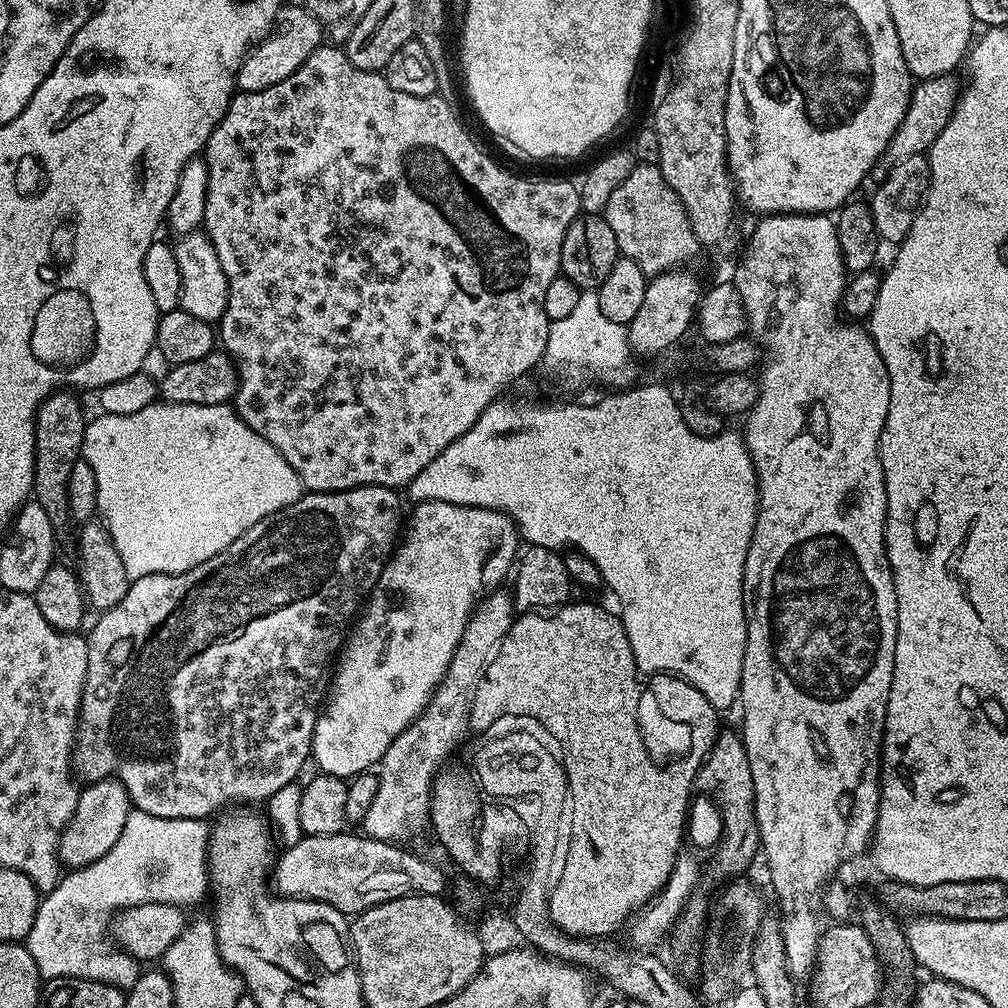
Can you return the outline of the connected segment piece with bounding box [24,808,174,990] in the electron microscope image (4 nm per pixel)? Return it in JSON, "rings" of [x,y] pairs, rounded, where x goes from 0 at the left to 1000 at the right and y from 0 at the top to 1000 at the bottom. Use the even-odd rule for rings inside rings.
{"rings":[[[133,802],[125,812],[120,830],[101,851],[85,860],[66,864],[54,883],[41,890],[36,901],[34,918],[24,932],[24,938],[30,942],[30,948],[38,959],[40,970],[45,973],[58,969],[85,969],[87,972],[113,977],[120,982],[131,980],[139,969],[140,955],[105,932],[108,917],[115,905],[130,898],[149,895],[173,897],[173,891],[165,891],[161,887],[163,881],[167,881],[167,877],[159,877],[159,812]]]}

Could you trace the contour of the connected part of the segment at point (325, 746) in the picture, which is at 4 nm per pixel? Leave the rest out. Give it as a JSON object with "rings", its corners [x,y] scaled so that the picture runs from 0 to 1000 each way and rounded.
{"rings":[[[427,496],[414,499],[409,505],[411,505],[409,508],[409,521],[406,524],[404,521],[403,531],[400,533],[399,539],[390,547],[389,555],[385,557],[385,560],[379,565],[375,577],[369,583],[368,591],[360,600],[359,610],[352,616],[351,622],[344,632],[339,654],[336,656],[336,659],[338,658],[337,664],[335,664],[335,659],[331,667],[331,674],[327,679],[327,693],[320,699],[319,705],[313,711],[313,726],[310,730],[309,750],[315,756],[318,767],[323,770],[348,772],[356,770],[358,766],[366,765],[370,760],[376,759],[377,754],[383,748],[383,744],[387,744],[387,736],[391,736],[391,732],[395,732],[395,728],[399,728],[399,724],[403,724],[403,720],[407,720],[417,711],[417,705],[425,698],[426,692],[433,688],[433,683],[438,677],[438,673],[450,653],[450,645],[462,625],[468,606],[472,604],[481,588],[485,585],[495,584],[499,580],[496,578],[503,571],[505,574],[506,568],[513,559],[514,549],[518,544],[516,527],[511,517],[500,508],[492,508],[486,504],[468,504],[466,501],[450,501],[446,498]]]}

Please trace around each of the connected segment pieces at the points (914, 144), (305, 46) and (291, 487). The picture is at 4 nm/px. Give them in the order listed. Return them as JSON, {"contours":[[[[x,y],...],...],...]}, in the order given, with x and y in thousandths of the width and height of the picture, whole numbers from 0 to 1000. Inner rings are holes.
{"contours":[[[[947,74],[928,75],[922,79],[912,80],[906,86],[904,95],[901,96],[901,108],[891,125],[887,129],[887,137],[879,145],[876,155],[873,157],[872,165],[865,168],[863,175],[866,180],[872,181],[877,178],[878,169],[886,167],[891,161],[904,155],[916,155],[921,148],[927,145],[931,133],[938,129],[938,121],[948,110],[948,100],[954,94],[953,80],[948,80]]],[[[290,2],[283,3],[274,16],[269,32],[251,47],[238,63],[234,74],[235,88],[240,91],[255,91],[276,85],[276,81],[288,77],[288,73],[292,73],[292,69],[296,69],[296,65],[300,65],[300,62],[304,62],[304,58],[308,58],[308,54],[312,54],[312,50],[318,47],[318,44],[319,26],[309,16],[305,7],[298,5],[297,8]]],[[[156,399],[137,407],[137,411],[102,411],[96,412],[96,417],[88,416],[83,423],[83,443],[81,454],[89,458],[89,466],[93,466],[93,474],[97,474],[97,498],[95,499],[98,511],[107,521],[107,529],[113,534],[113,542],[117,542],[117,551],[125,562],[128,576],[136,575],[149,569],[173,569],[184,567],[224,546],[228,538],[232,538],[252,518],[264,514],[270,508],[279,508],[288,502],[300,491],[300,481],[296,470],[286,461],[284,454],[260,435],[260,431],[252,431],[244,419],[240,419],[234,412],[233,404],[220,402],[187,402]]]]}

